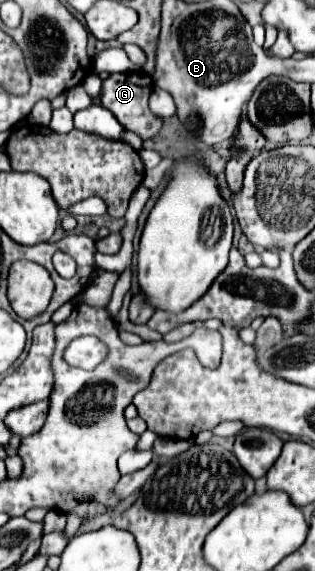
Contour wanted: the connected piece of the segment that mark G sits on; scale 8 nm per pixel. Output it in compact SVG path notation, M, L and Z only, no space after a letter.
M137 71L137 73L111 73L105 81L103 81L103 95L101 95L101 105L105 109L109 109L115 119L125 127L135 131L137 135L141 135L143 139L151 139L153 135L159 133L161 125L163 125L163 117L157 117L149 111L149 95L153 89L153 79L151 75L147 75L145 71Z

